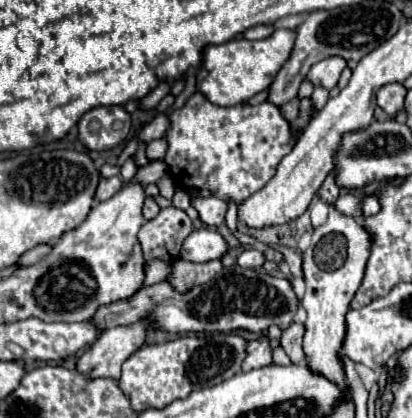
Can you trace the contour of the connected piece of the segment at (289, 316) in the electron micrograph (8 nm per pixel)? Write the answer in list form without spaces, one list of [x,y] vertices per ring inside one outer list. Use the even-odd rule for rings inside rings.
[[[231,265],[225,267],[221,273],[217,273],[209,283],[195,287],[183,295],[173,291],[167,281],[161,281],[149,289],[139,289],[129,299],[99,307],[99,311],[91,321],[99,329],[109,329],[115,325],[135,323],[151,311],[153,327],[161,327],[171,333],[233,331],[233,329],[247,329],[259,333],[265,331],[269,325],[279,325],[281,329],[289,327],[293,323],[297,303],[299,299],[293,293],[287,279],[273,277],[265,271],[259,273],[253,269],[241,269],[239,265]]]

